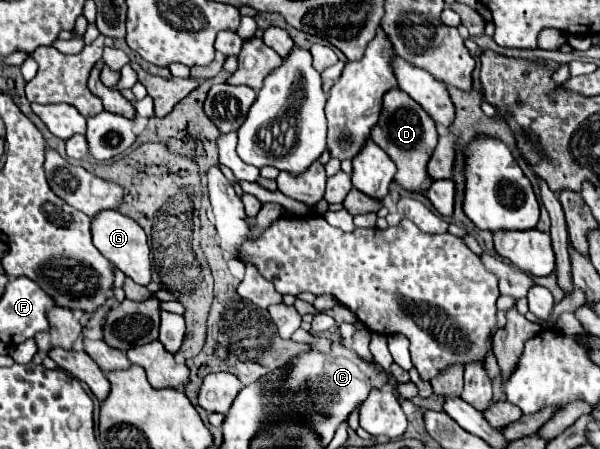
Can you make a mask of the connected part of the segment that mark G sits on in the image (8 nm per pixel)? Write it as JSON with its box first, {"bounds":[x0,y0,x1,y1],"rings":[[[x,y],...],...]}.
{"bounds":[92,211,152,285],"rings":[[[102,211],[102,215],[92,219],[92,241],[94,247],[110,259],[124,275],[128,275],[138,285],[148,285],[152,281],[152,261],[150,261],[150,247],[144,229],[130,217],[118,211]]]}

